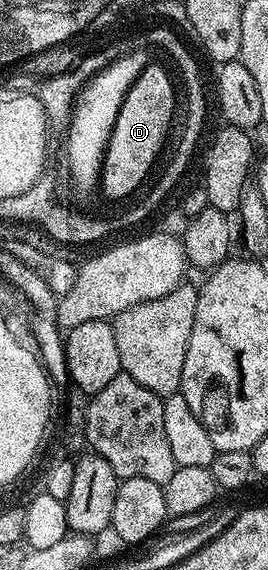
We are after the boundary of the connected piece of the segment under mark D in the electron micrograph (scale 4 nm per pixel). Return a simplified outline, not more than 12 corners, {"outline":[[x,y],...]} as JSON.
{"outline":[[140,71],[122,100],[99,189],[132,198],[152,170],[172,91]]}

